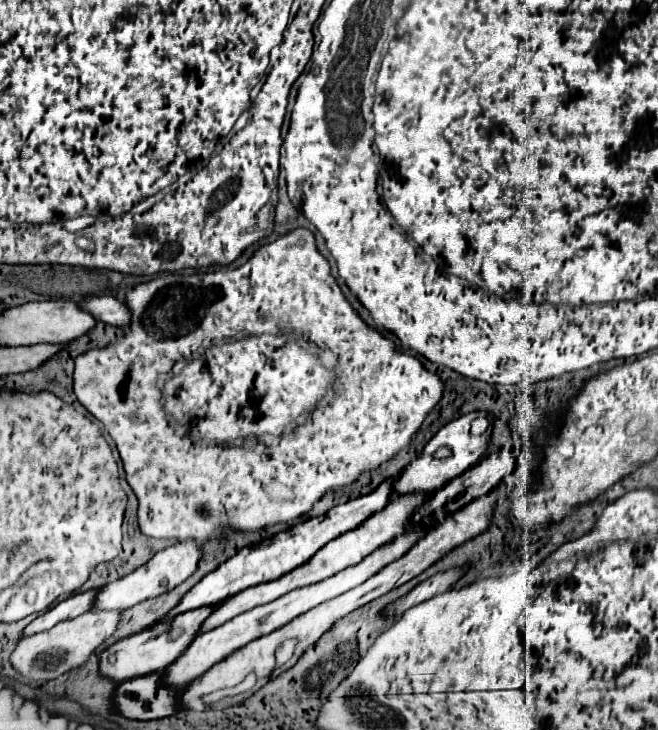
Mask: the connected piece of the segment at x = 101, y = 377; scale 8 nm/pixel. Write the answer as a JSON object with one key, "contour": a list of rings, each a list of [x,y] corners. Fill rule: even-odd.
{"contour":[[[294,228],[292,232],[286,232],[284,236],[280,236],[278,240],[260,246],[260,248],[254,252],[254,256],[252,256],[244,266],[240,266],[240,268],[220,268],[220,270],[216,270],[216,272],[204,272],[204,274],[176,274],[176,272],[158,273],[153,280],[150,280],[150,282],[144,282],[144,284],[134,286],[134,289],[126,294],[125,304],[128,306],[132,318],[130,318],[130,326],[124,330],[124,336],[120,336],[118,340],[110,342],[110,344],[104,346],[104,348],[88,350],[88,352],[84,352],[84,354],[80,354],[80,356],[76,358],[76,368],[74,368],[74,394],[76,394],[78,402],[80,402],[80,404],[82,404],[92,416],[96,416],[96,418],[104,424],[104,428],[108,430],[108,434],[110,434],[112,440],[116,442],[116,448],[118,448],[120,458],[122,458],[122,462],[124,462],[126,480],[128,480],[130,488],[134,490],[134,494],[136,494],[136,498],[138,498],[138,524],[140,524],[140,530],[142,530],[142,534],[146,534],[146,536],[150,536],[150,538],[170,538],[170,540],[180,540],[180,542],[182,542],[182,540],[188,540],[188,538],[194,538],[194,540],[198,540],[198,542],[208,542],[208,538],[228,538],[228,534],[232,534],[232,532],[256,532],[256,530],[262,530],[262,528],[266,528],[266,526],[282,524],[282,522],[294,520],[294,518],[298,518],[298,516],[304,516],[304,514],[308,514],[308,512],[314,508],[314,504],[316,504],[326,492],[330,492],[330,490],[338,490],[338,488],[344,488],[344,486],[350,486],[350,484],[356,482],[364,472],[372,472],[372,470],[376,470],[376,468],[380,466],[380,460],[382,460],[382,464],[384,464],[384,462],[388,462],[392,456],[396,456],[398,452],[402,452],[404,448],[408,448],[410,442],[412,442],[412,438],[414,438],[414,434],[420,430],[422,422],[424,422],[426,416],[430,414],[430,410],[432,410],[432,408],[440,402],[440,398],[444,396],[444,382],[442,382],[442,378],[440,378],[438,374],[432,374],[430,370],[426,370],[418,358],[414,358],[414,356],[404,354],[402,350],[398,350],[398,348],[394,346],[392,340],[384,338],[382,334],[378,334],[378,330],[370,328],[370,326],[360,318],[360,314],[350,306],[350,302],[344,298],[344,294],[342,294],[342,290],[340,290],[336,278],[330,274],[330,264],[328,264],[328,260],[320,254],[320,250],[318,250],[318,246],[316,246],[316,238],[314,238],[314,234],[312,234],[310,230],[306,230],[306,228]],[[196,348],[202,348],[204,352],[198,354]],[[176,360],[186,360],[186,362],[184,362],[184,368],[182,368],[180,374],[172,374],[172,378],[164,382],[164,388],[166,388],[166,402],[162,404],[162,390],[158,388],[158,374],[170,372]],[[332,390],[336,392],[336,404],[330,404],[330,406],[324,408],[322,412],[314,412],[314,414],[310,414],[314,408],[318,408],[320,400],[322,400],[328,392],[332,392]],[[302,414],[310,414],[310,416],[306,418],[307,424],[304,422],[304,424],[296,426],[294,433],[291,431],[288,432],[288,436],[284,436],[286,430],[288,430],[288,426],[290,426],[290,422],[296,422],[296,418],[302,416]],[[170,418],[176,422],[180,434],[176,434],[172,422],[168,422]],[[266,434],[270,434],[270,436],[278,436],[278,438],[280,438],[278,446],[268,448],[266,444],[258,442],[260,436],[266,436]]]}

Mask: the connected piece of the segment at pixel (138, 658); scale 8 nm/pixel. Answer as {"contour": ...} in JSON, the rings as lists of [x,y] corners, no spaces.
{"contour":[[[212,606],[196,608],[192,612],[184,612],[180,616],[162,620],[162,622],[154,624],[152,628],[148,628],[140,634],[134,634],[134,636],[128,636],[128,638],[122,638],[122,640],[114,642],[110,648],[106,648],[100,654],[98,674],[104,676],[104,678],[110,678],[114,682],[122,682],[122,680],[128,680],[128,678],[146,676],[146,674],[158,672],[160,668],[166,668],[196,638],[196,632],[198,632],[202,620],[208,616],[208,612],[212,612]]]}

